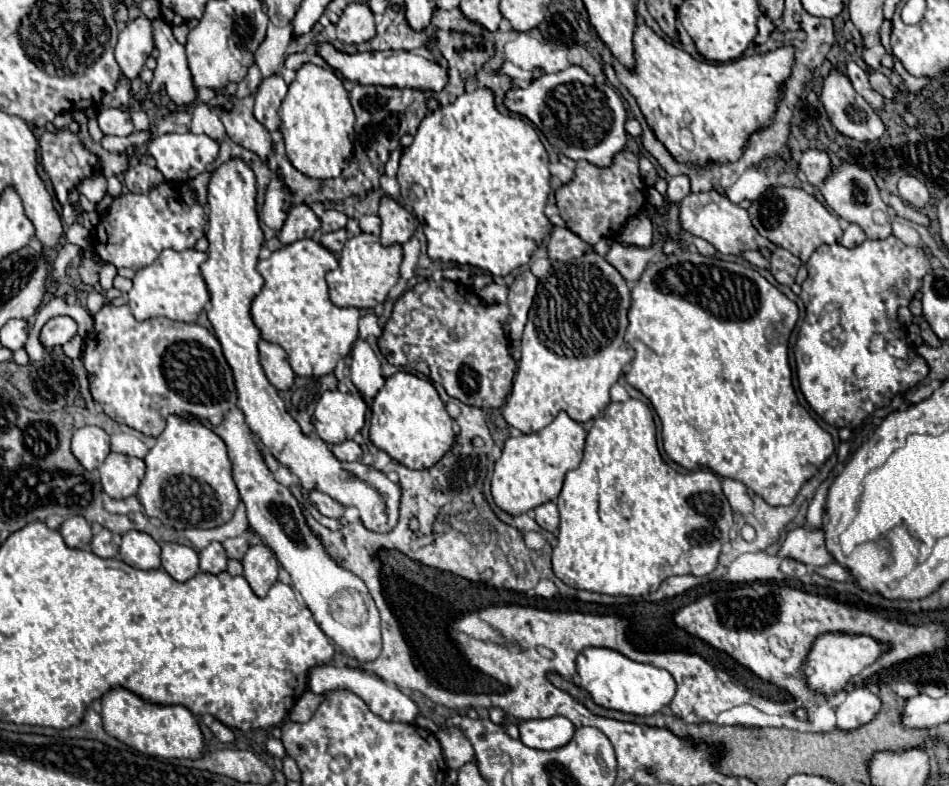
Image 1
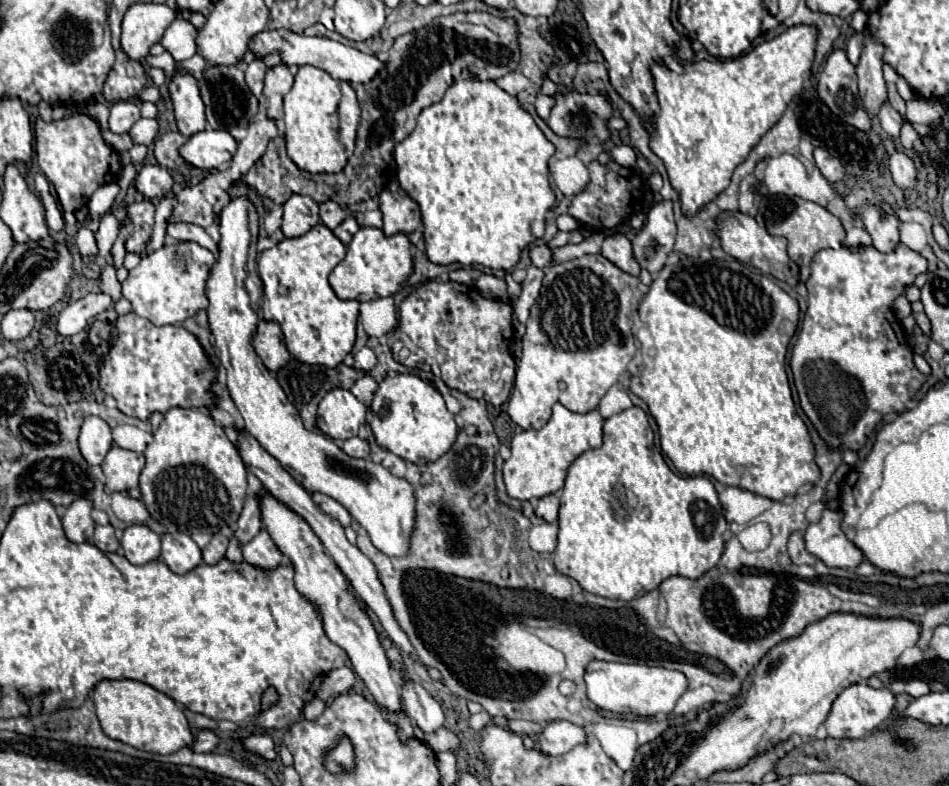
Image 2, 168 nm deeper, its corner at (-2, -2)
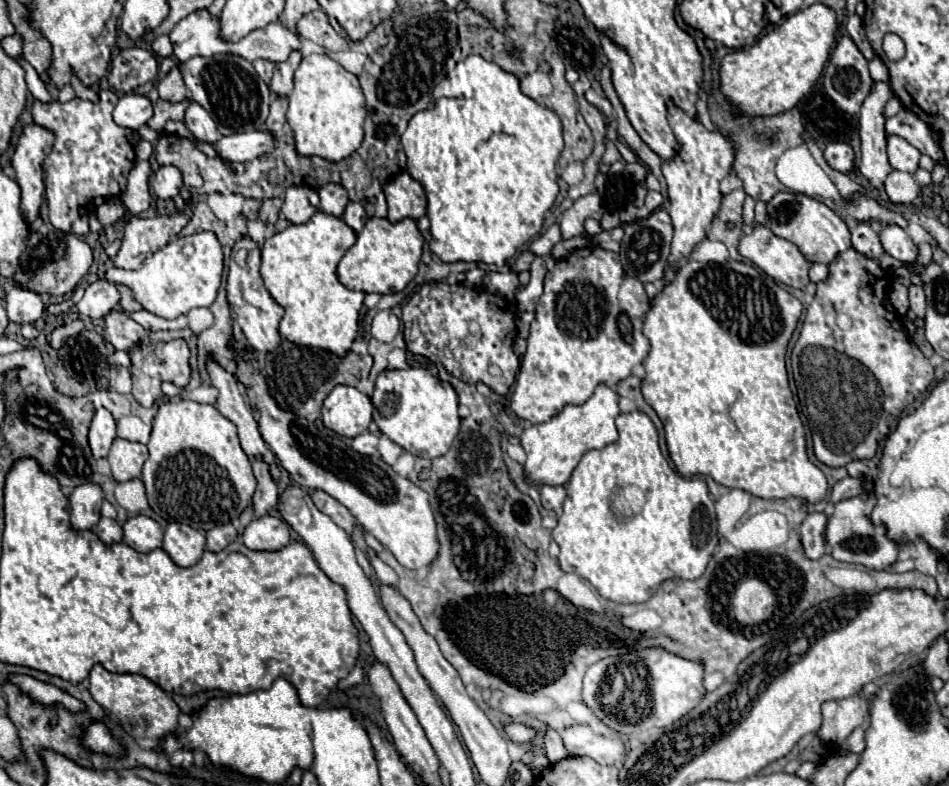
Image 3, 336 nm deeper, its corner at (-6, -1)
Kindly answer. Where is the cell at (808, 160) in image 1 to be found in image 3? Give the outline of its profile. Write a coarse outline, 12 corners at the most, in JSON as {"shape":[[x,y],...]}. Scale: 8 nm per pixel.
{"shape":[[840,141],[828,143],[824,157],[830,167],[848,173],[854,149]]}

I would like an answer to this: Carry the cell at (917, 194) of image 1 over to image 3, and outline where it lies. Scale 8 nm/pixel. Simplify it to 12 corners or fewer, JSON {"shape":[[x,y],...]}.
{"shape":[[888,135],[888,161],[914,173],[920,151],[898,135]]}

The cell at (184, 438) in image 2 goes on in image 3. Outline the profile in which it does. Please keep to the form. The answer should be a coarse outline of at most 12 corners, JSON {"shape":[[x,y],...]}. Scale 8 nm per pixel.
{"shape":[[160,403],[148,449],[118,437],[158,517],[232,523],[256,479],[214,405]]}

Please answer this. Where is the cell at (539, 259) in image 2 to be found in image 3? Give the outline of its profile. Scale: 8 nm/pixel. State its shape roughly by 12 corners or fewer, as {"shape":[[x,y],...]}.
{"shape":[[522,251],[514,261],[516,273],[528,271],[534,259],[532,253]]}

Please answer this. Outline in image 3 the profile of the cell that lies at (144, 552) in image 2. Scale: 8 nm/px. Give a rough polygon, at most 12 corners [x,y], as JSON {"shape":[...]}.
{"shape":[[146,515],[130,517],[124,543],[140,553],[162,547],[164,531]]}

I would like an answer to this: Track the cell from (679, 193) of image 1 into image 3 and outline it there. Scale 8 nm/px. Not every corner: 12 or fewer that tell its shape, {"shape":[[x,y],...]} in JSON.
{"shape":[[670,215],[624,223],[620,261],[642,283],[664,277]]}

